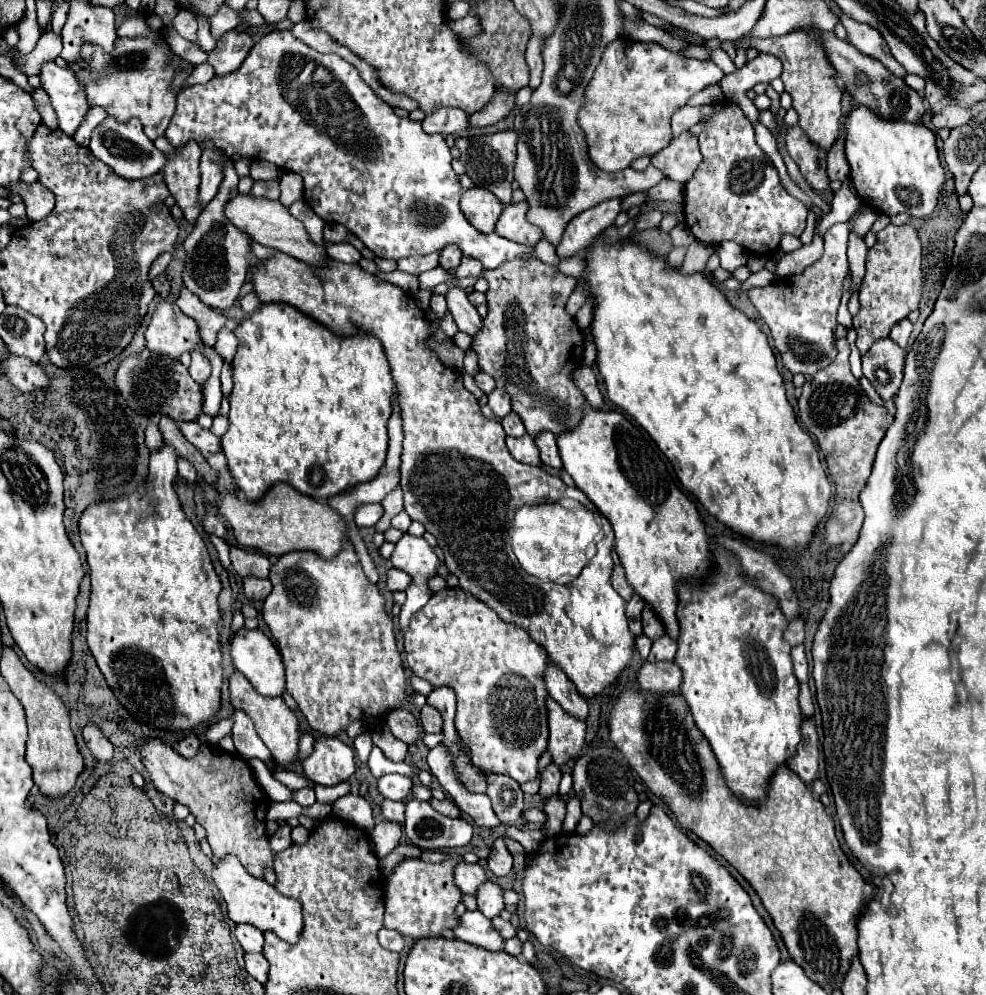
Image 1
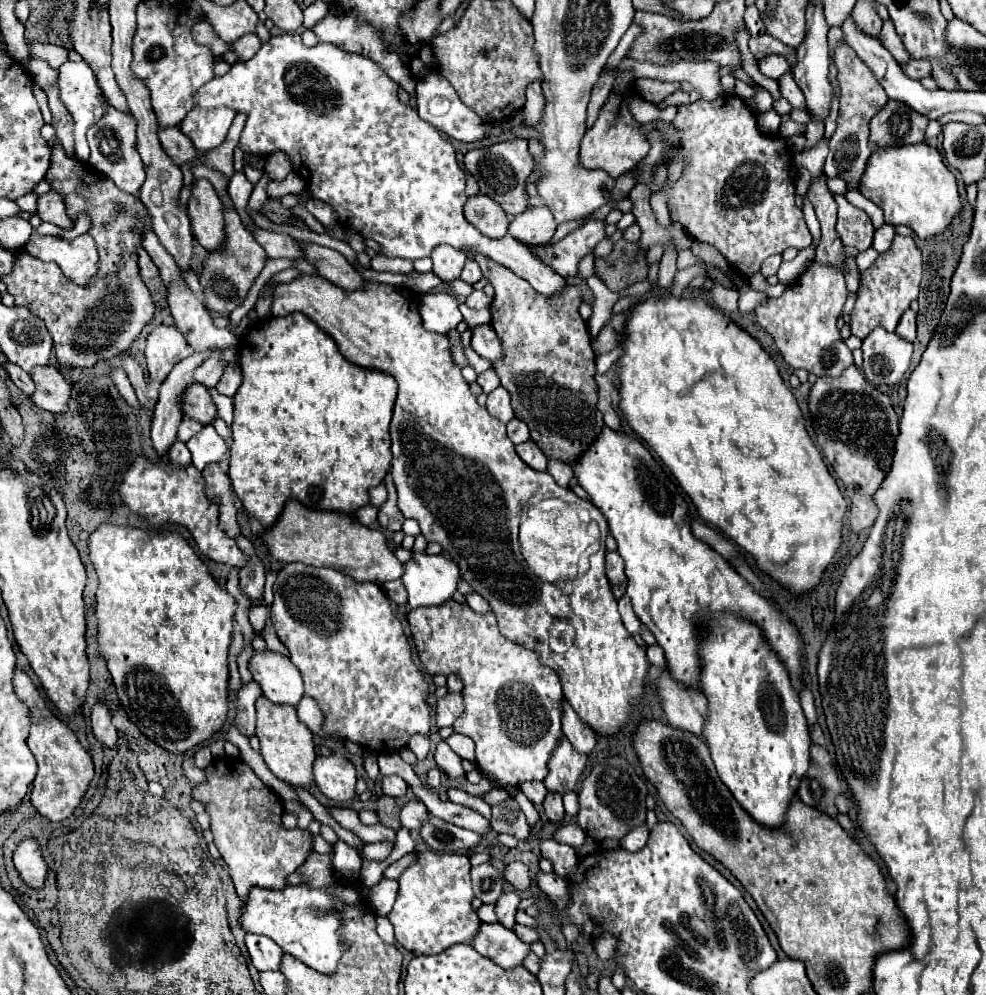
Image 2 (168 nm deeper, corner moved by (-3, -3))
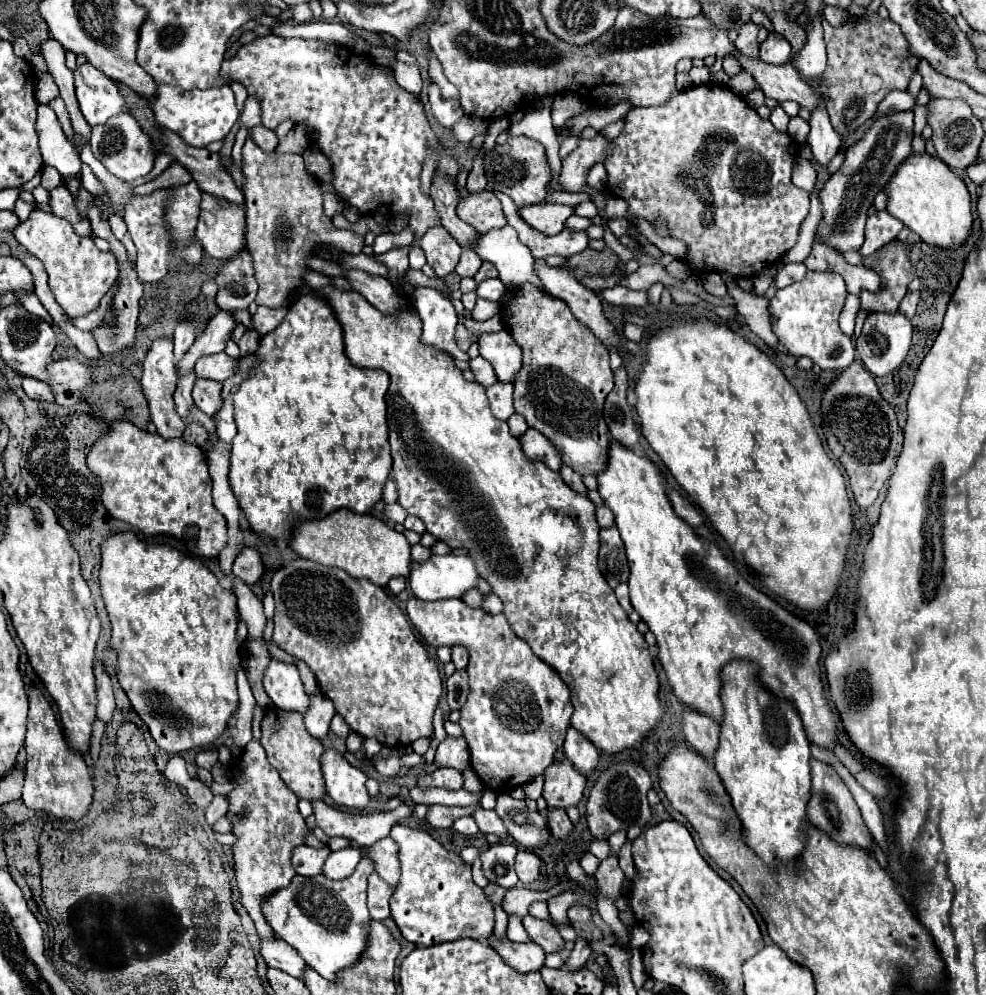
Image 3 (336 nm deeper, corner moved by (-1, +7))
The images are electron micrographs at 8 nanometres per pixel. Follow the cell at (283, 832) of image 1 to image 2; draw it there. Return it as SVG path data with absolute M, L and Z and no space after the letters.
M284 802L284 808L286 808L286 810L296 810L296 812L298 812L298 826L300 826L300 828L308 828L310 822L314 820L314 816L310 814L310 810L308 810L308 808L302 808L300 804Z

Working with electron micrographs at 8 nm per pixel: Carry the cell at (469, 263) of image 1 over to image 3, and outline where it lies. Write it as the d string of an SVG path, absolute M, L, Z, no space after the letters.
M464 250L460 256L460 262L456 266L456 274L460 278L472 278L478 272L480 264L482 264L482 260L478 254L474 254L474 250Z

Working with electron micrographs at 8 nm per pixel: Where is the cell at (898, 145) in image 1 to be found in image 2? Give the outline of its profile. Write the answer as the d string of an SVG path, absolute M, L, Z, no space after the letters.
M926 142L898 148L878 148L866 162L862 194L884 210L886 224L910 226L918 238L926 240L942 234L952 218L962 210L954 174L944 166L936 148Z

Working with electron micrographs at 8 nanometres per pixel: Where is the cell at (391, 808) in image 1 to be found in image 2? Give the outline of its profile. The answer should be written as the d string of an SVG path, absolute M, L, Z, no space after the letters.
M412 800L412 802L408 802L408 804L402 808L402 812L400 812L400 822L402 822L402 826L408 828L408 830L418 830L420 824L424 824L424 822L428 820L428 816L430 816L428 808L426 808L420 800Z

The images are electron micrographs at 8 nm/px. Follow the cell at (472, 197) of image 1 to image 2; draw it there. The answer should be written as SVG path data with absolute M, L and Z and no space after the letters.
M484 194L468 198L464 206L464 216L478 232L488 238L506 236L510 224L510 216L502 210L502 206Z

